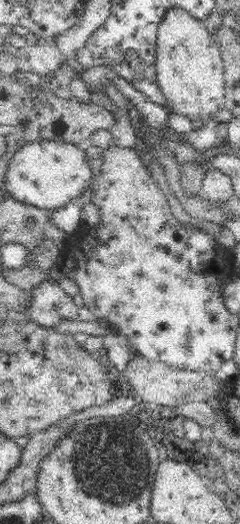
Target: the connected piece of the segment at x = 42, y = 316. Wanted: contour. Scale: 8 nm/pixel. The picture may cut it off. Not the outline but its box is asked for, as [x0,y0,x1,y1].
[27,282,78,326]

